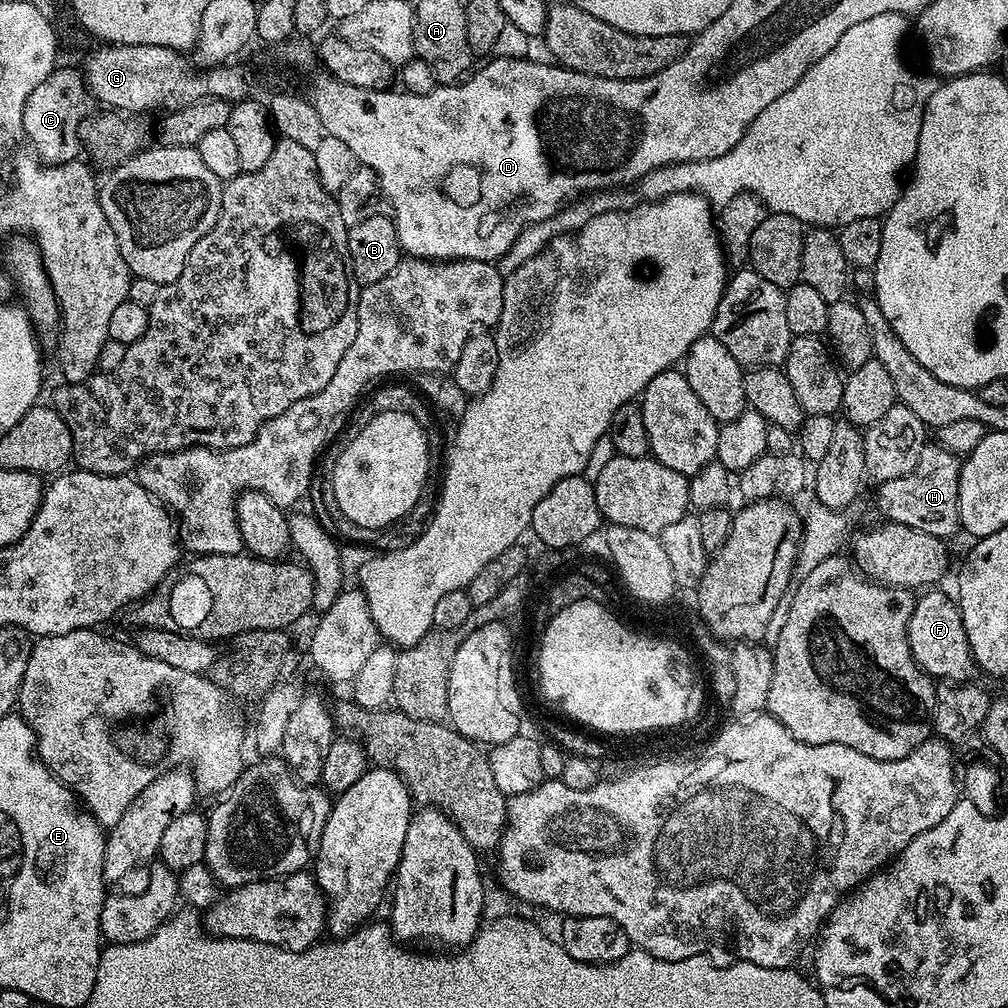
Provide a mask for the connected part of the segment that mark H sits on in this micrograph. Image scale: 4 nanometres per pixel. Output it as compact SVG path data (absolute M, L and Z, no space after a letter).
M935 442L925 443L922 454L918 454L918 463L914 465L914 470L910 470L910 474L902 474L902 478L879 481L876 504L884 515L883 519L941 538L949 538L955 532L959 533L958 478L961 463L961 457L950 450Z

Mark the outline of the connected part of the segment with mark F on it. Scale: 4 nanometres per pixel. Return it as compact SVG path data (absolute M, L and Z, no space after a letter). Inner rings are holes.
M928 590L917 599L914 610L910 614L908 623L908 641L912 657L918 662L920 669L928 676L940 682L968 682L973 679L974 661L970 642L966 638L966 630L962 626L962 614L960 613L959 603L951 595L943 596L940 590Z

